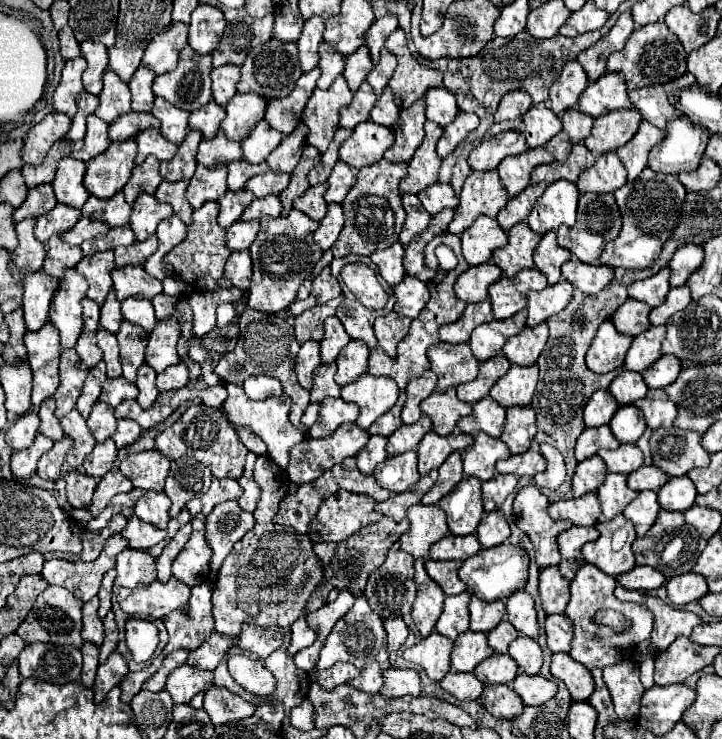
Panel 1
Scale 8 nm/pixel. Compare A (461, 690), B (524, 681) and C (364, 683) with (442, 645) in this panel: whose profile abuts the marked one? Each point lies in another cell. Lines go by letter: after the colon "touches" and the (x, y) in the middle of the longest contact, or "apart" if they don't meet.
A: touches (443, 676)
B: apart
C: apart

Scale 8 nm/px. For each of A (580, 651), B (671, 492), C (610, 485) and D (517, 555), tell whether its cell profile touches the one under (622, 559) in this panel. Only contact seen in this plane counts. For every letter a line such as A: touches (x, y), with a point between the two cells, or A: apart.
A: touches (600, 569)
B: apart
C: touches (610, 519)
D: apart

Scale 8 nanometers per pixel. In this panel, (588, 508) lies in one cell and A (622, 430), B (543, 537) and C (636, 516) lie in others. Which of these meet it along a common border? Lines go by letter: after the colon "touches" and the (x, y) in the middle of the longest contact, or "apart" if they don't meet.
A: apart
B: touches (557, 519)
C: apart

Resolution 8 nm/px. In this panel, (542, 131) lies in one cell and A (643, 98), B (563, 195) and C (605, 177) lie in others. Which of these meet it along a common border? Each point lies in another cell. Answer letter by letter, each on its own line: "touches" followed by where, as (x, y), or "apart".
A: apart
B: apart
C: apart

